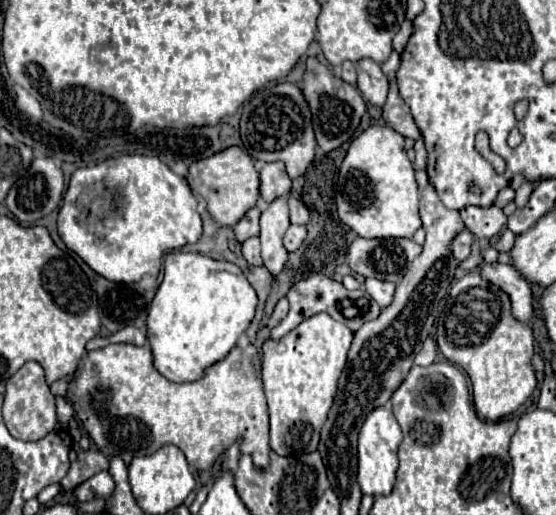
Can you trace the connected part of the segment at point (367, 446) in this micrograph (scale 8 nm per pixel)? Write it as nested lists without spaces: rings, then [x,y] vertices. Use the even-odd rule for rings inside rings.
[[[375,408],[363,422],[359,432],[359,468],[357,468],[357,482],[365,496],[387,496],[395,484],[395,472],[399,466],[397,448],[401,444],[401,428],[391,414],[389,408]]]

